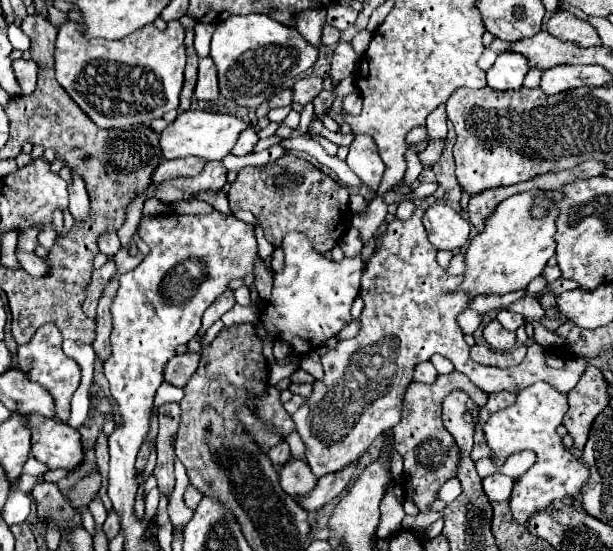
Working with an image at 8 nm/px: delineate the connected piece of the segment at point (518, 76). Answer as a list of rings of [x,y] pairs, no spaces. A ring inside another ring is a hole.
[[[503,52],[486,72],[487,86],[497,90],[517,90],[523,86],[529,64],[517,52]]]

